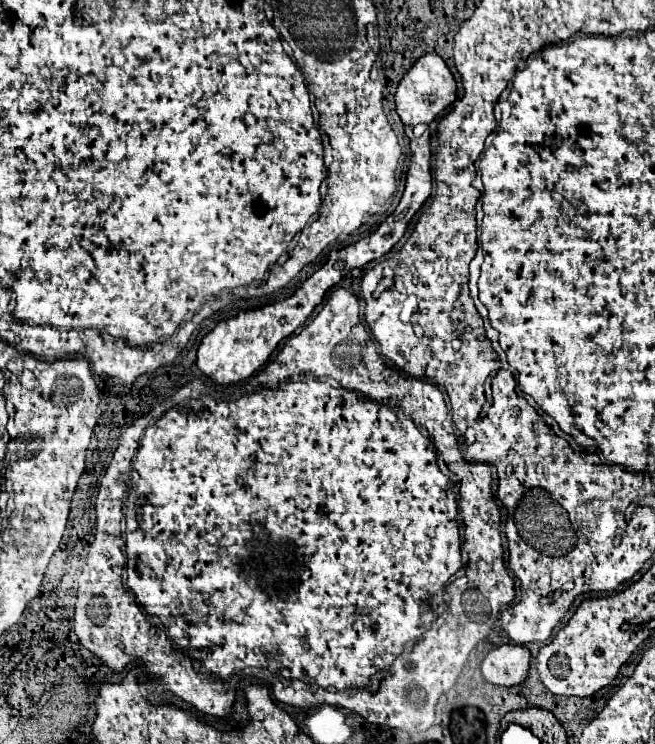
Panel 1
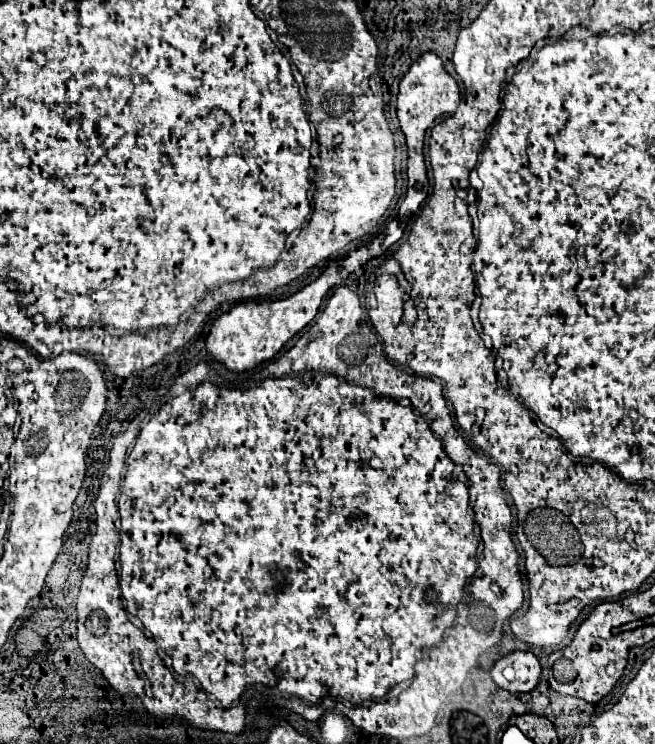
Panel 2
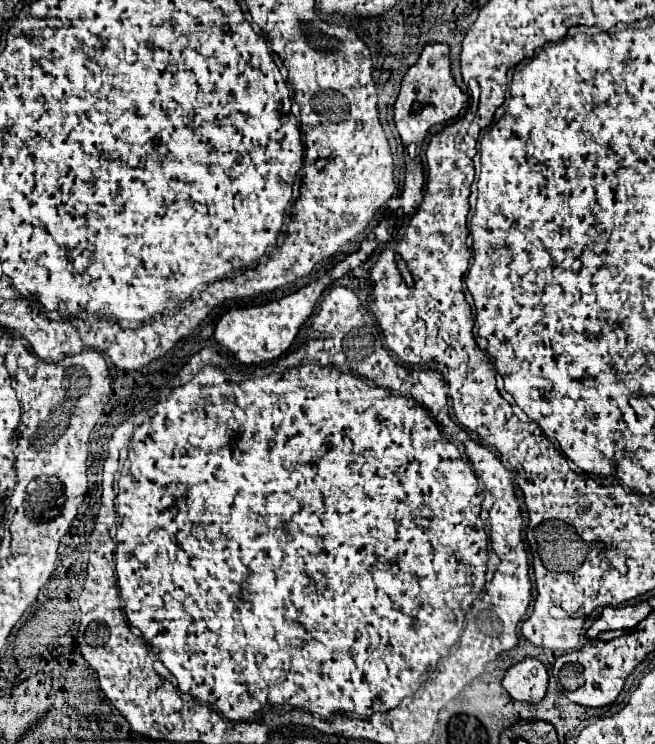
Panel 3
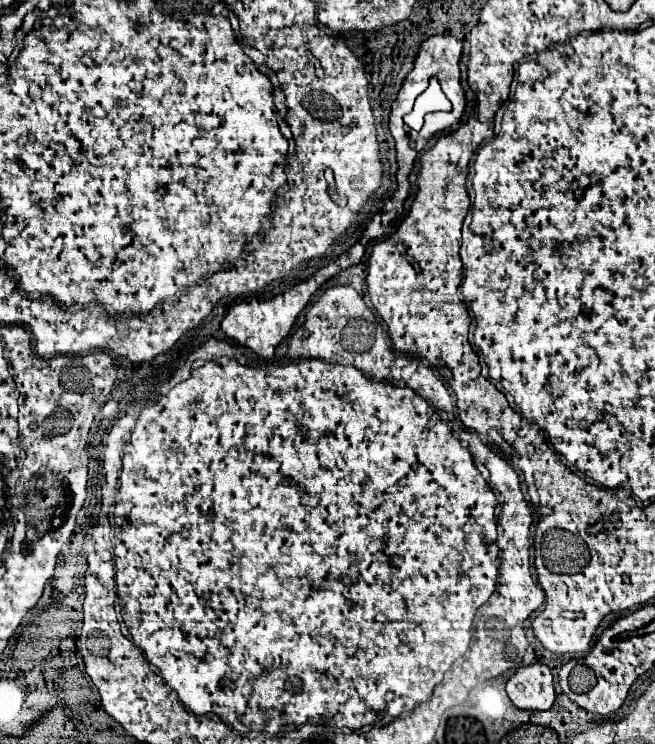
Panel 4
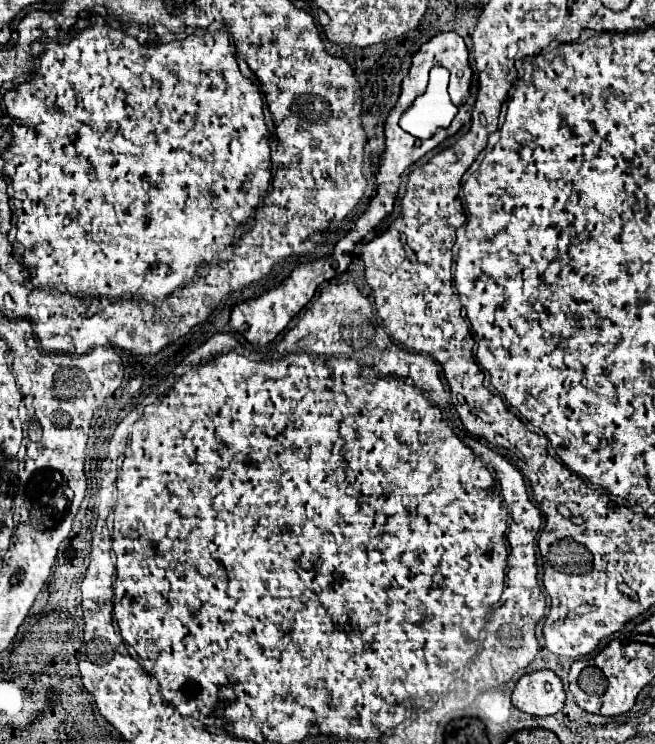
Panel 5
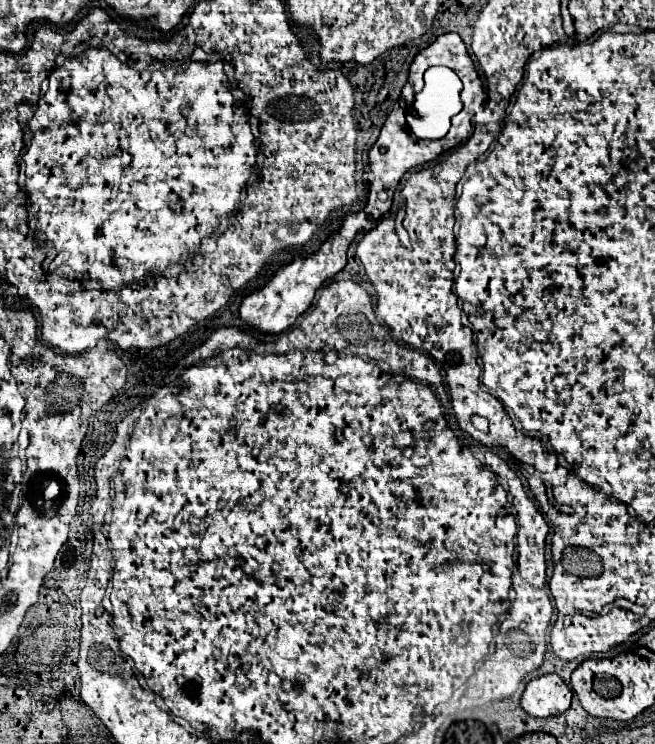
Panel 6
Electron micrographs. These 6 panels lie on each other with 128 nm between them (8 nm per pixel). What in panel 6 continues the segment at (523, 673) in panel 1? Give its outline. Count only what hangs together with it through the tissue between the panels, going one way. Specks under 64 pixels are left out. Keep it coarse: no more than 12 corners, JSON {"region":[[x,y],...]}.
{"region":[[558,674],[526,684],[520,706],[534,718],[570,708],[572,692]]}

